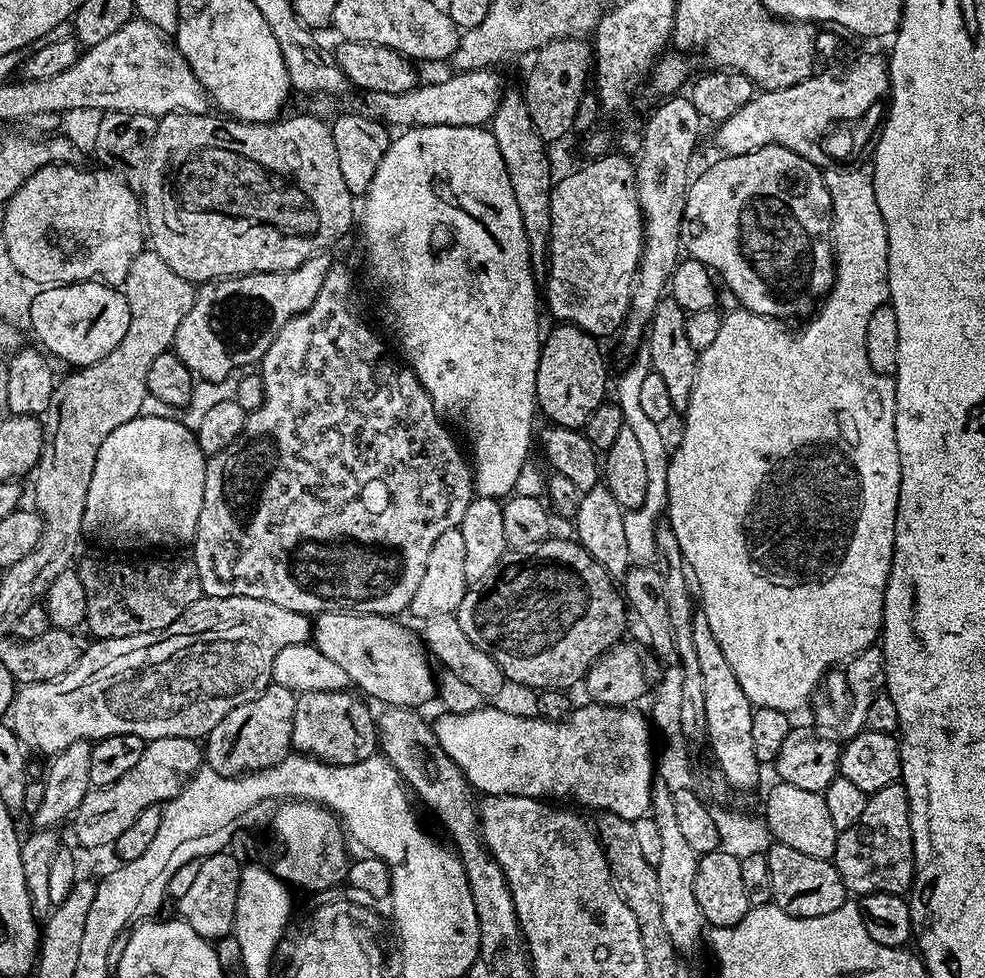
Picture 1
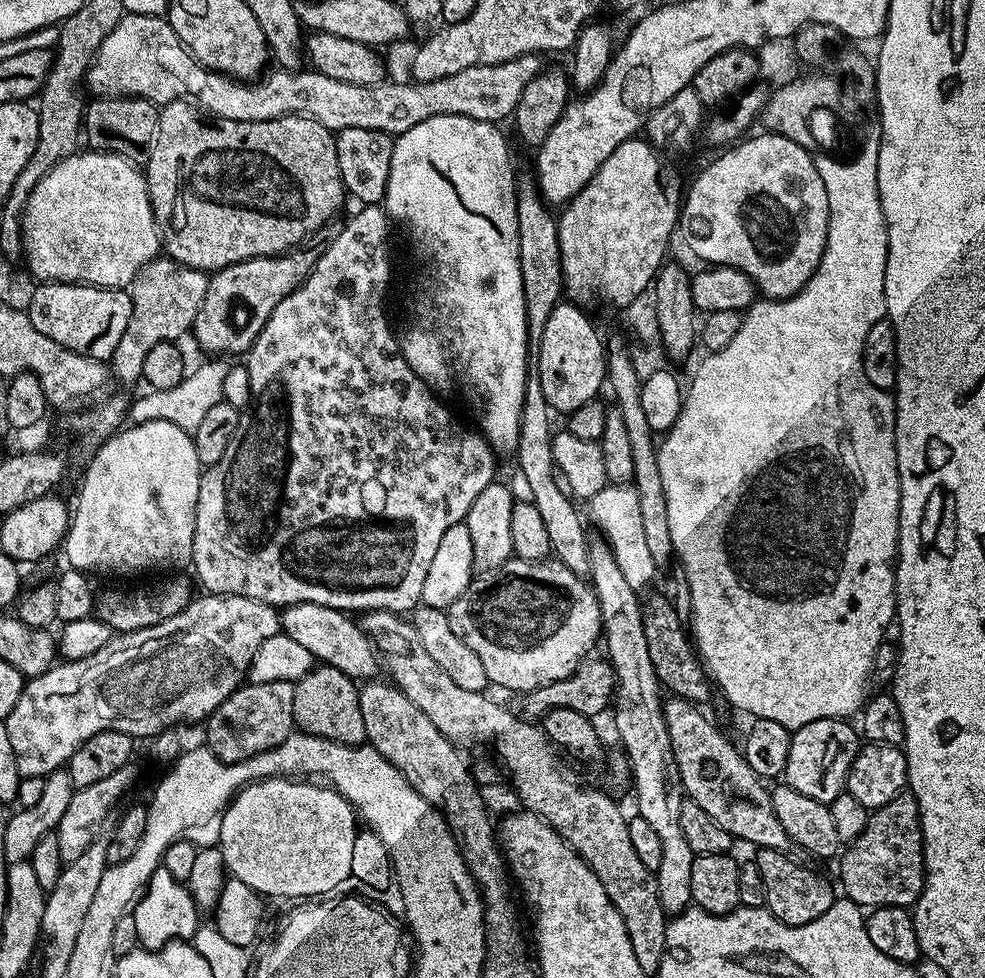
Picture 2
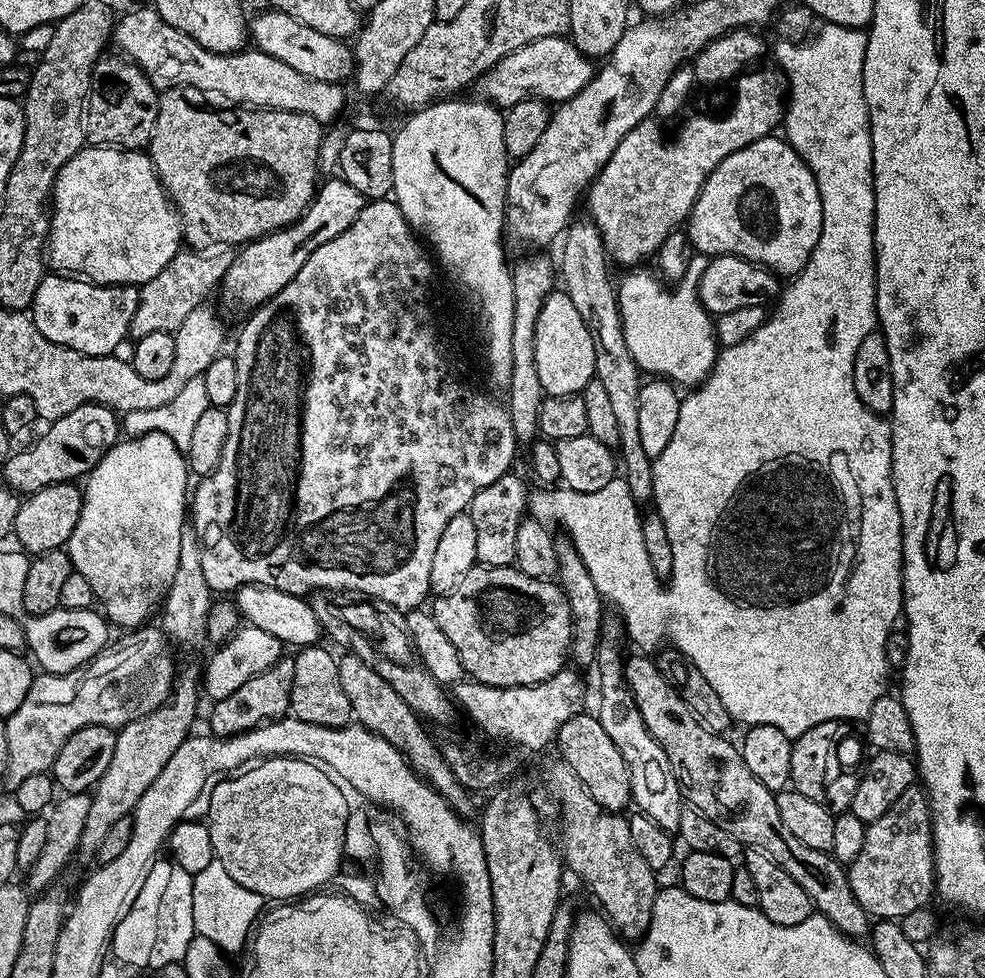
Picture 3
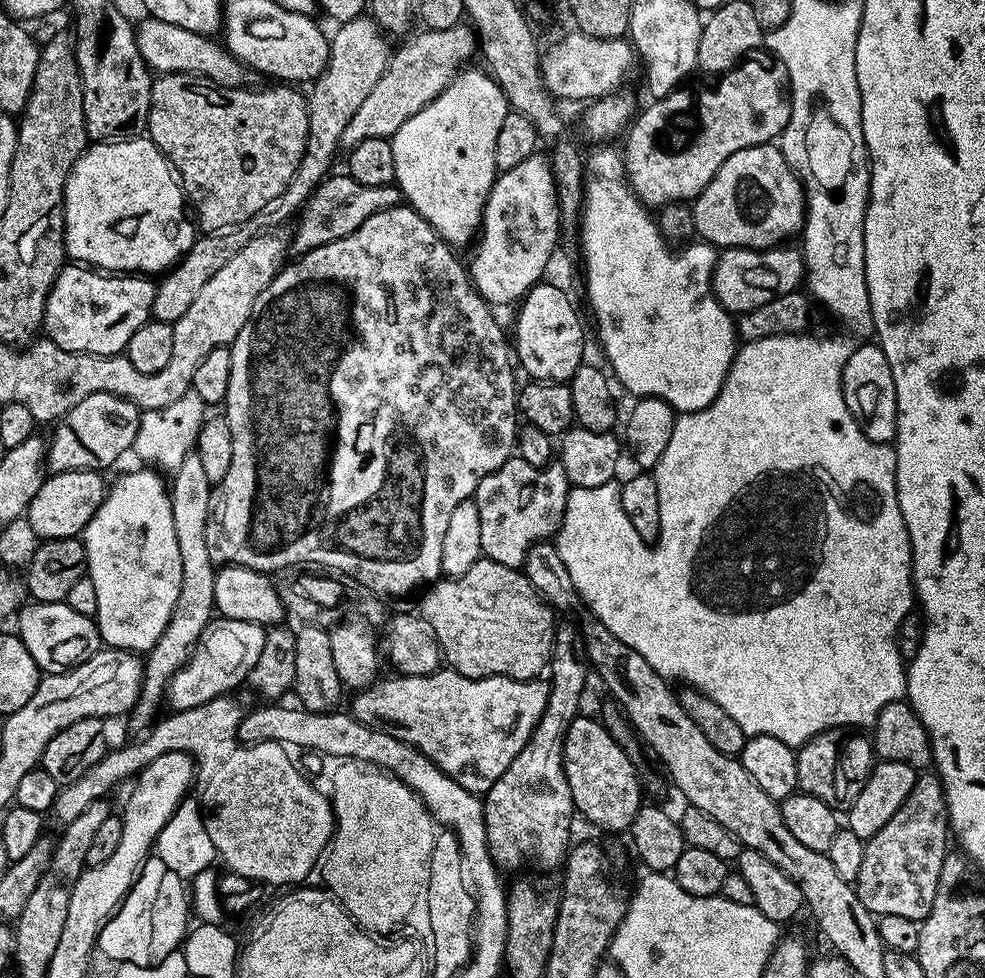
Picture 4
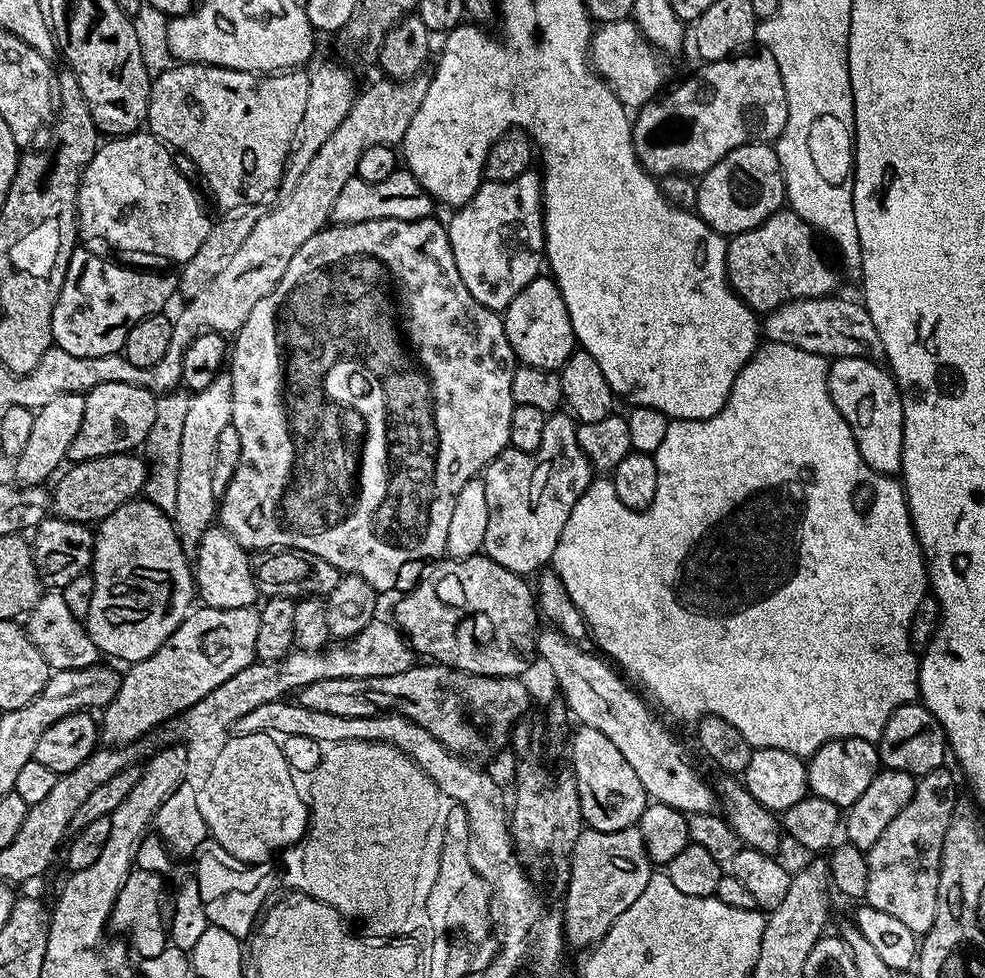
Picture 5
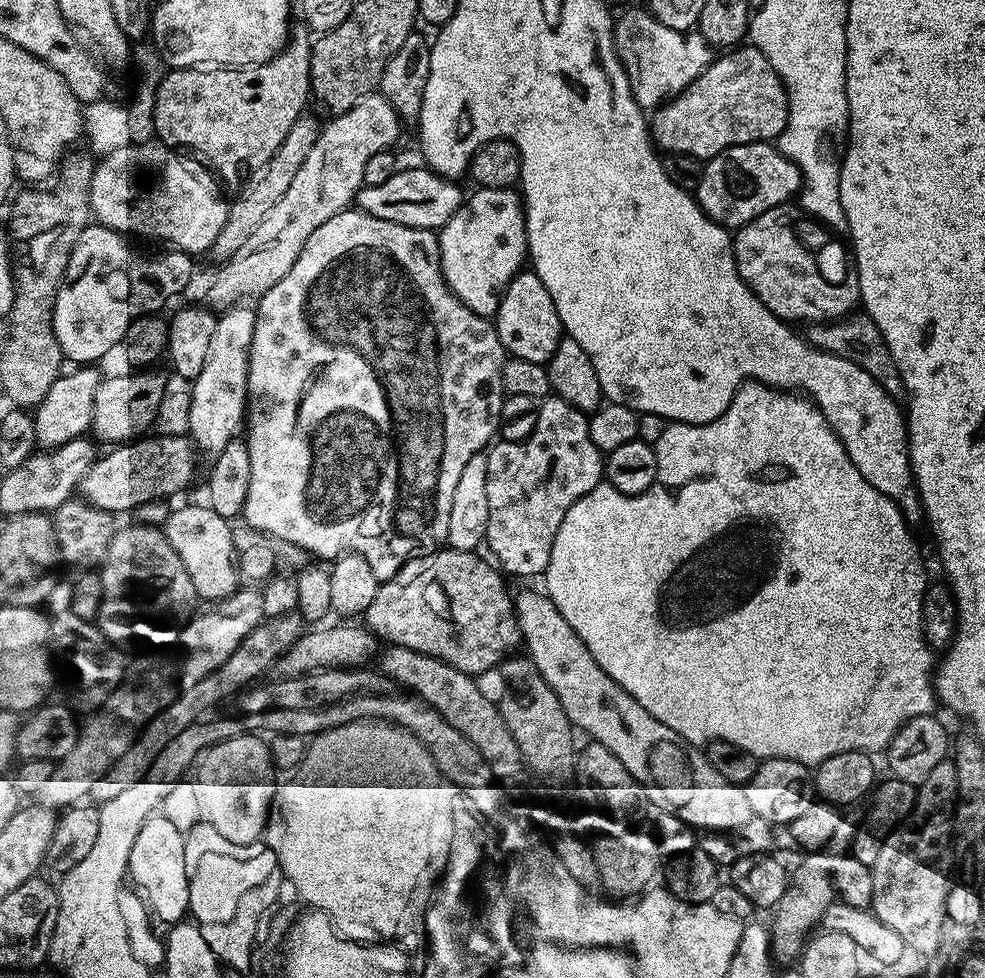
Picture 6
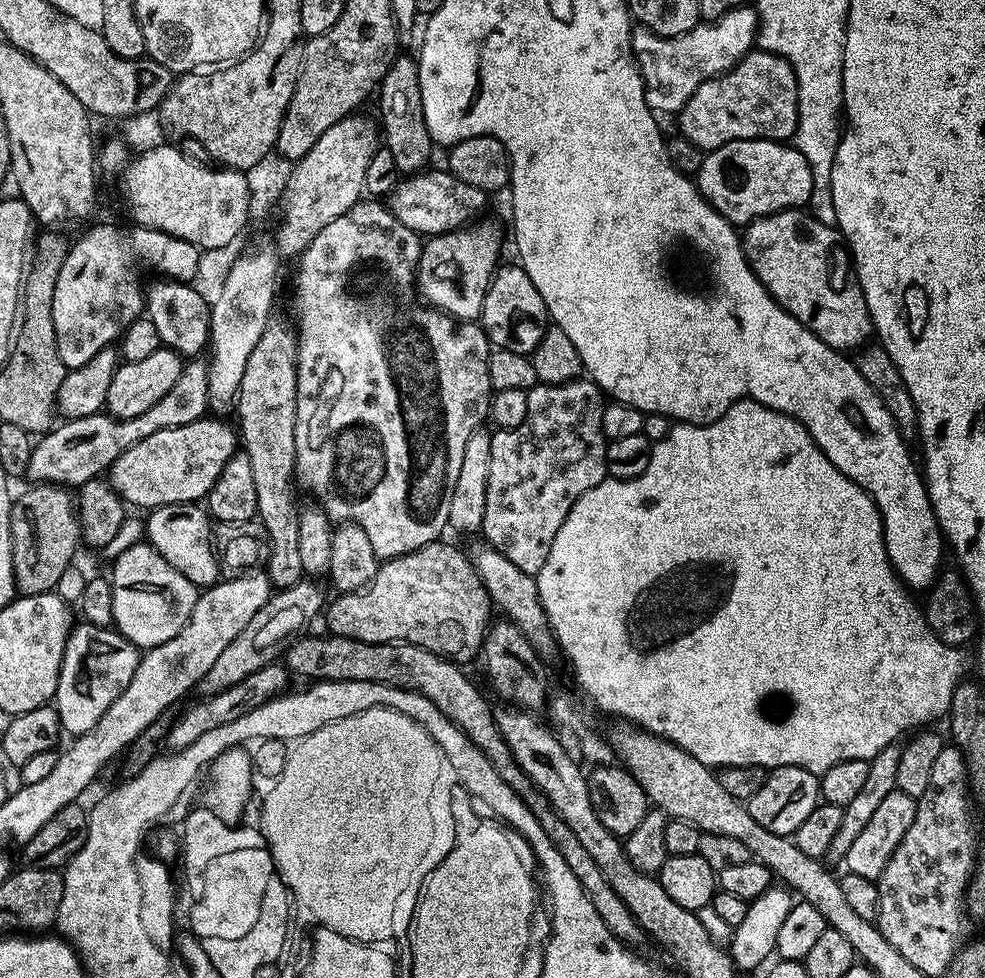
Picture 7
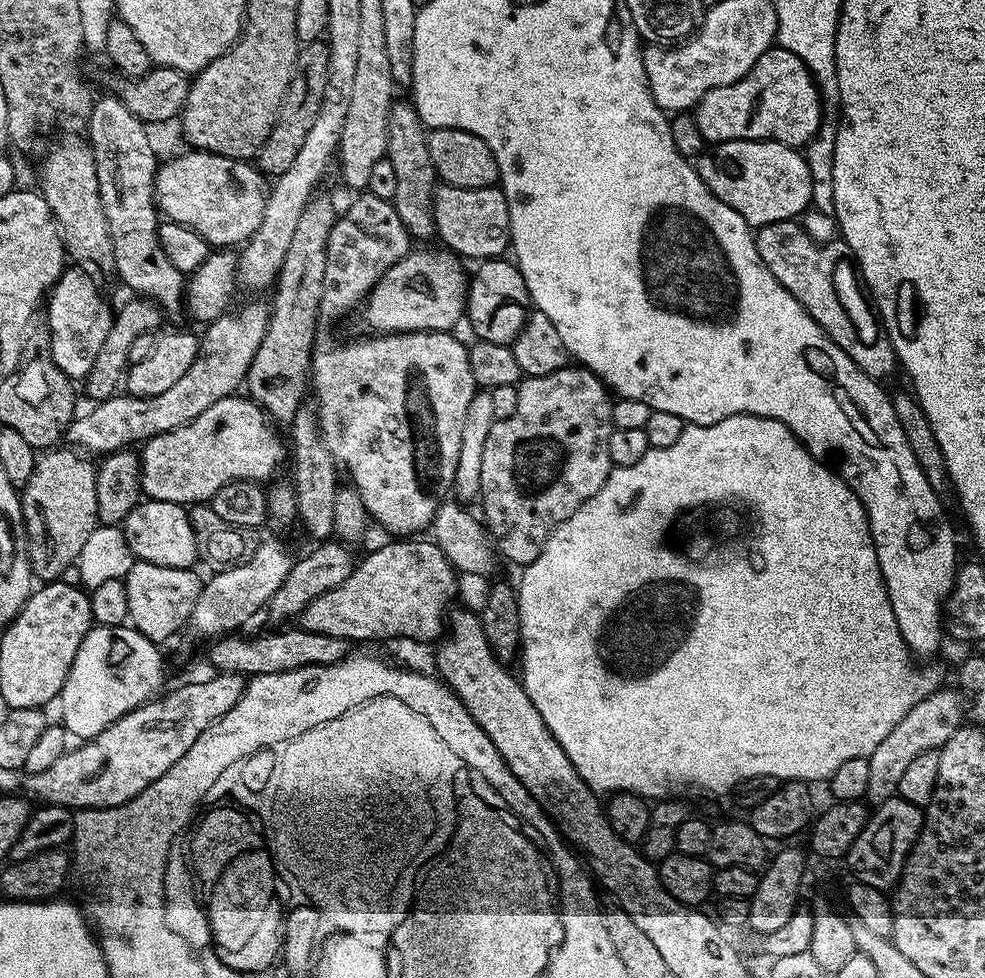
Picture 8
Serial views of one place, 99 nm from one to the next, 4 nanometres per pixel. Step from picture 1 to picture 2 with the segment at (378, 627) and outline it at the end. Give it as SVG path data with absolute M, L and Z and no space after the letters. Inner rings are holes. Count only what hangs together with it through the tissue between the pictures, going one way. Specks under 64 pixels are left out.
M289 604L280 612L280 627L283 635L294 638L312 652L320 664L342 670L357 682L367 682L377 675L378 653L372 640L360 629L359 623L349 613L339 608L317 604Z

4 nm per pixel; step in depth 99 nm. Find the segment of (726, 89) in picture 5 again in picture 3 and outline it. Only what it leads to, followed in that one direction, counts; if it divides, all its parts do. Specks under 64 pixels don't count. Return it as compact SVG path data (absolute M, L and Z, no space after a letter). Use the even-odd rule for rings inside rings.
M764 66L753 67L736 77L732 105L725 116L689 111L675 121L677 124L673 128L660 128L659 119L649 118L634 126L634 130L618 142L618 150L610 154L603 170L586 192L587 215L598 226L600 235L604 237L604 250L615 263L617 260L620 264L628 264L624 266L640 266L643 260L651 261L668 235L677 231L691 216L694 202L712 171L730 154L777 131L786 111L786 77L779 66L760 67Z

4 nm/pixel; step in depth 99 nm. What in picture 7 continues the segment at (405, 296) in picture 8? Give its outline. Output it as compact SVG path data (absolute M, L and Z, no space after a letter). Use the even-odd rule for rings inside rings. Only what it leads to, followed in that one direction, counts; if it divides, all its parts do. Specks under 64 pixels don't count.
M483 220L454 232L427 237L420 249L415 287L423 303L456 320L479 321L484 295L501 263L500 247L504 244L504 236L494 221Z

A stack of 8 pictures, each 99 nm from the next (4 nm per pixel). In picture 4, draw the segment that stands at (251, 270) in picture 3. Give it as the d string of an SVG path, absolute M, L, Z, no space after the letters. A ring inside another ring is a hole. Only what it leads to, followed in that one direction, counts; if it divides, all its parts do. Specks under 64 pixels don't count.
M347 174L329 175L316 187L315 194L309 198L295 221L296 233L291 233L290 248L293 253L303 254L314 250L318 246L326 246L326 242L334 242L338 238L346 238L366 218L378 214L382 210L390 210L401 203L402 193L399 187L387 184L386 186L362 186L353 176Z

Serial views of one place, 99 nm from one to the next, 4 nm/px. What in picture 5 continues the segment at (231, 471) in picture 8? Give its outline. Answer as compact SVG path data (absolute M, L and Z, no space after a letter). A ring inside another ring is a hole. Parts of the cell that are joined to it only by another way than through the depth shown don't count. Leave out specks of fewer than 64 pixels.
M119 452L113 456L82 460L73 463L71 467L64 477L61 475L55 481L56 489L51 489L50 492L50 504L59 519L91 525L105 520L107 516L114 514L114 510L143 493L146 467L136 454Z

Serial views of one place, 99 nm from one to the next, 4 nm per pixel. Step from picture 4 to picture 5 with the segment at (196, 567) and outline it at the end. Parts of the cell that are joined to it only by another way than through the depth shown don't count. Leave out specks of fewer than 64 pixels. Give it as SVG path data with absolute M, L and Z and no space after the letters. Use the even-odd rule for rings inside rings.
M221 374L206 386L206 390L195 393L189 402L186 422L183 423L180 452L174 459L178 474L178 491L170 519L176 526L185 549L192 550L200 543L218 516L218 497L214 494L214 462L218 452L218 434L232 423L232 377Z

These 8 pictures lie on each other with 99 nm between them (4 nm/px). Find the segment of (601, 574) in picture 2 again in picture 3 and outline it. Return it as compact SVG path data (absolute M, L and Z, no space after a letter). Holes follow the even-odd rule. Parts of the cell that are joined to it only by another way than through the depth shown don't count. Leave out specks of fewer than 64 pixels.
M605 619L604 628L600 632L600 649L596 651L595 671L600 671L600 712L598 718L602 722L602 730L618 746L618 754L626 758L626 770L630 770L630 790L635 811L646 818L658 822L662 830L678 833L678 818L685 808L685 801L680 795L680 783L674 778L674 770L670 766L670 758L666 758L666 750L658 746L658 742L642 722L642 714L638 714L638 706L634 702L634 694L628 689L624 677L624 665L620 656L620 643L626 640L625 627L619 619Z

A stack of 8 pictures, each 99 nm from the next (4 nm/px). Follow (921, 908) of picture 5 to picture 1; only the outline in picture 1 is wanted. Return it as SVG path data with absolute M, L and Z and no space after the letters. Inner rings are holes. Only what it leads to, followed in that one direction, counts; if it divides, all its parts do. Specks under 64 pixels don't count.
M903 783L882 786L882 790L869 795L866 811L858 822L838 833L834 863L844 887L853 897L879 892L899 896L911 889L916 859L910 830L910 802Z

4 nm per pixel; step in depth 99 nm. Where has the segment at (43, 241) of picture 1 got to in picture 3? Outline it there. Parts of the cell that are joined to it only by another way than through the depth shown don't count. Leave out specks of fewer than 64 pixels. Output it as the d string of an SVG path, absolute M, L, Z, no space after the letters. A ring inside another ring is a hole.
M85 146L80 149L62 170L56 179L56 185L52 188L52 199L50 201L50 223L48 225L48 242L46 245L46 260L49 265L52 264L57 273L71 274L76 278L83 278L92 281L94 284L106 284L109 286L119 286L122 284L131 284L139 286L150 282L154 274L159 274L174 258L177 252L182 248L182 229L180 227L179 215L165 192L162 182L158 178L156 168L152 165L152 157L144 150L129 150L127 148L113 148L111 146Z

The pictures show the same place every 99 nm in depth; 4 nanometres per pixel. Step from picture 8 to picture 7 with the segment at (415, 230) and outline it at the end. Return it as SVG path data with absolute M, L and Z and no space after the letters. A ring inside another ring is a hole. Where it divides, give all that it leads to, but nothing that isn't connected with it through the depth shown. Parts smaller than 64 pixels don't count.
M403 54L391 61L386 74L380 79L380 124L382 144L394 154L394 163L401 174L415 174L429 167L428 159L432 156L434 141L426 126L426 114L422 110L422 86L418 78L419 63Z

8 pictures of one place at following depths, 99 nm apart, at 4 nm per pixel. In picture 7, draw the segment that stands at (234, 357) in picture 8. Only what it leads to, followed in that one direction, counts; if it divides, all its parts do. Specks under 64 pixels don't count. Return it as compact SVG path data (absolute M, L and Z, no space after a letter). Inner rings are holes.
M200 358L189 359L178 382L174 382L174 386L170 386L170 390L166 390L166 394L162 394L150 410L138 414L136 418L120 420L117 416L98 411L82 418L65 419L60 422L64 424L57 423L43 433L32 445L27 479L30 478L32 484L79 486L103 477L114 461L130 450L130 446L138 446L138 442L150 438L150 434L158 434L158 430L186 426L201 419L209 408L207 363Z

